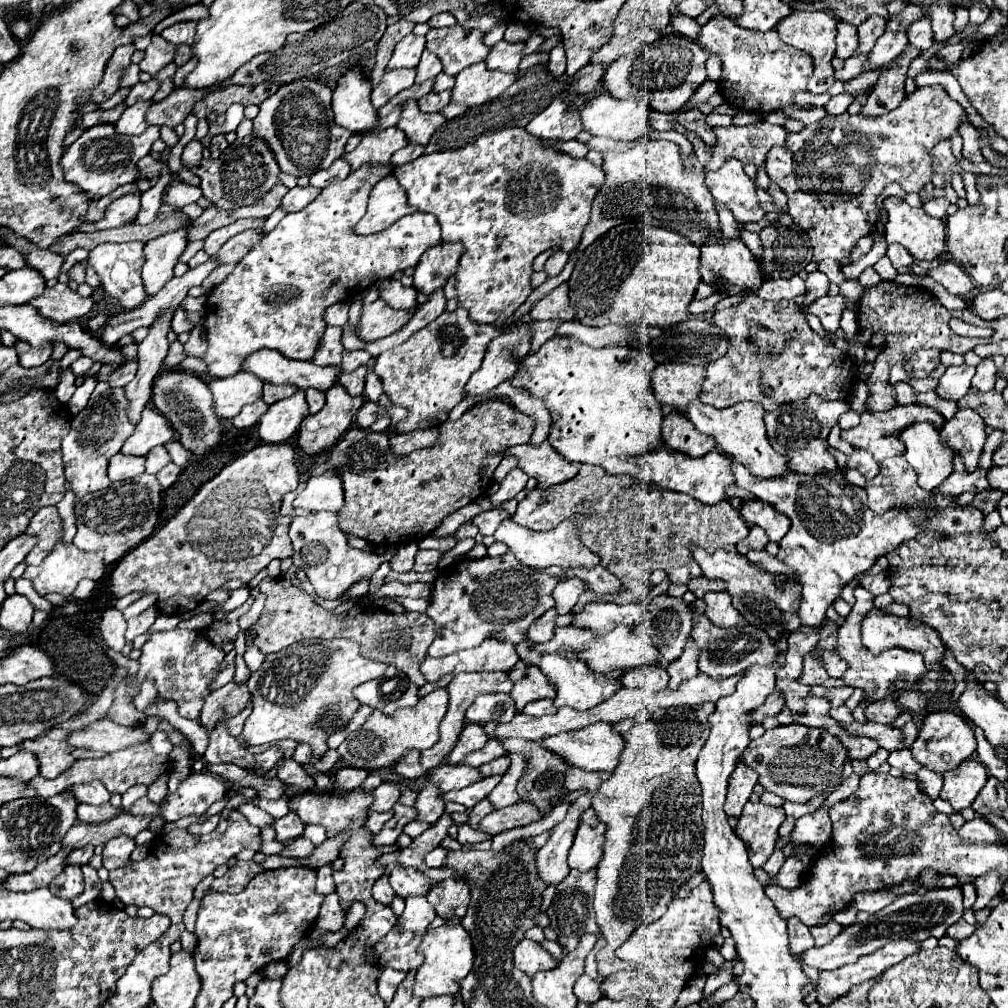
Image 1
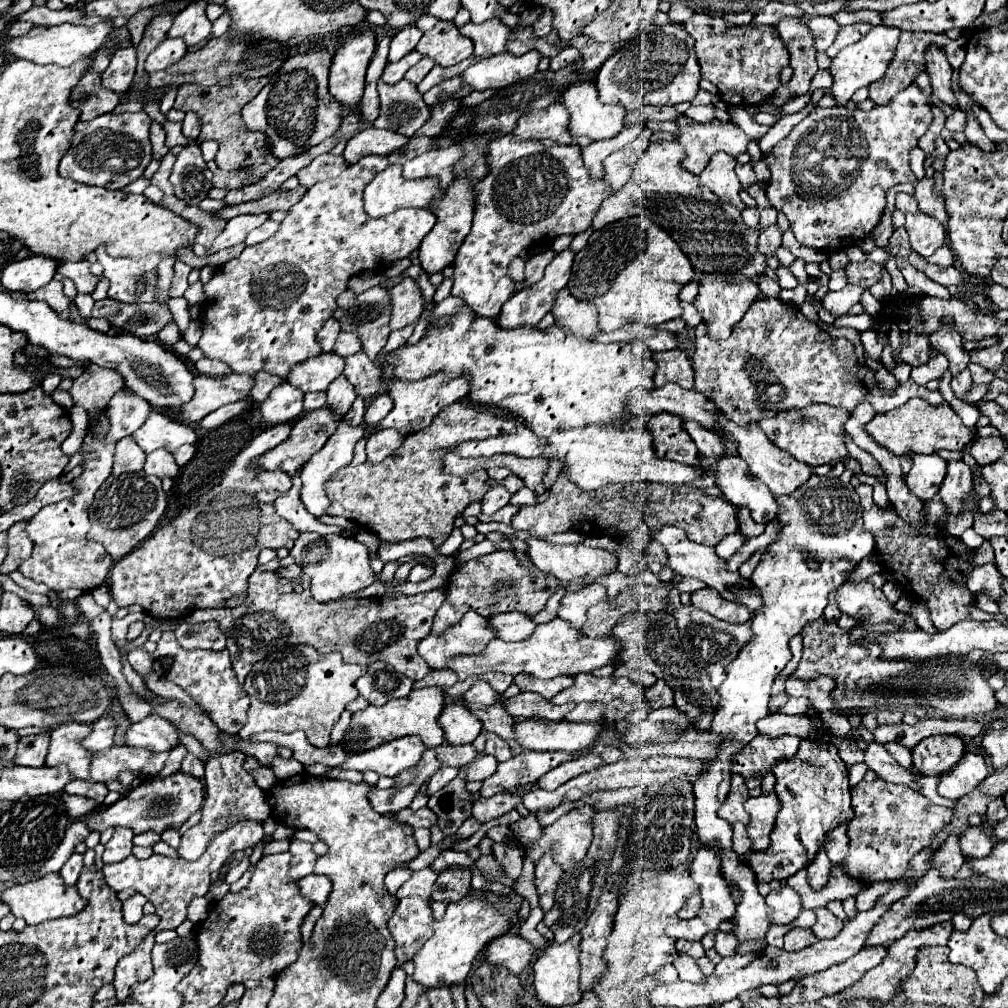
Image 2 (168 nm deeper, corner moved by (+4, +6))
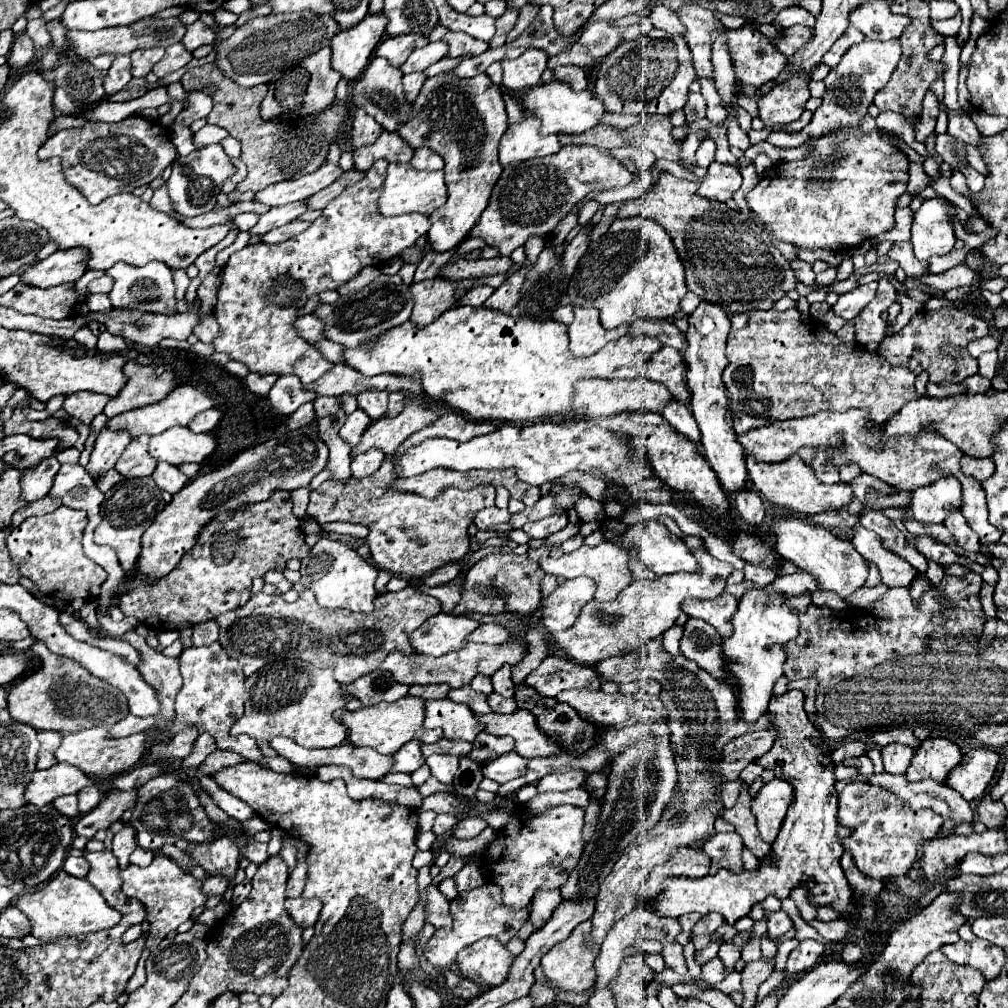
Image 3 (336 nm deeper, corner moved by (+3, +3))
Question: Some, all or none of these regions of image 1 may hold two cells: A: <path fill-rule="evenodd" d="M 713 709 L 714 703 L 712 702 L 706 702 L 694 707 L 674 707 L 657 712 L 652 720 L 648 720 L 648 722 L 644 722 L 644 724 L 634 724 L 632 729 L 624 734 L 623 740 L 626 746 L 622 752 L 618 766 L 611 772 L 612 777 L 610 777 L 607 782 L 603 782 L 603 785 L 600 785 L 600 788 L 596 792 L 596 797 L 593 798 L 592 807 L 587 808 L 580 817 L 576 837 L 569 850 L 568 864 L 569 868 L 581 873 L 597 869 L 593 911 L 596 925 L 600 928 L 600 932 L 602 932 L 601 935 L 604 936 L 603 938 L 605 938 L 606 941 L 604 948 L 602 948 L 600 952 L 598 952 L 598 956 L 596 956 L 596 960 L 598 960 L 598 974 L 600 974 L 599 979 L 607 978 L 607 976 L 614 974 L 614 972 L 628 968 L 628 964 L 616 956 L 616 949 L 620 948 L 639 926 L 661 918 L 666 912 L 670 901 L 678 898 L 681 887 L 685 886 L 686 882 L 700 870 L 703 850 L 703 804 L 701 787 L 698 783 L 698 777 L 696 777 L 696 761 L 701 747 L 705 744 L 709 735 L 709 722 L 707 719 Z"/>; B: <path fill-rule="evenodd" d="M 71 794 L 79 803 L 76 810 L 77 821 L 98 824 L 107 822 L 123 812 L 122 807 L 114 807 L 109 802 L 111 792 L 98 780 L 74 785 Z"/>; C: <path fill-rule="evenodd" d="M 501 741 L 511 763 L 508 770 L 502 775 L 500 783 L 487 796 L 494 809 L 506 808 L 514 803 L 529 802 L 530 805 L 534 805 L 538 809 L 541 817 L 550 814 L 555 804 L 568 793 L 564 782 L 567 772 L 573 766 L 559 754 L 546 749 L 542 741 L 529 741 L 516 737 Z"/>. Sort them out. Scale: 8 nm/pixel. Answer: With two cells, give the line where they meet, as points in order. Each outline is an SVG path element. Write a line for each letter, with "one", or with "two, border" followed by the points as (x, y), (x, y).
A: two, border (592, 807), (599, 820), (605, 826), (602, 854), (597, 863), (597, 868)
B: two, border (108, 802), (99, 804), (79, 803)
C: two, border (508, 754), (517, 751), (525, 758), (523, 771), (517, 779), (515, 786), (518, 802)

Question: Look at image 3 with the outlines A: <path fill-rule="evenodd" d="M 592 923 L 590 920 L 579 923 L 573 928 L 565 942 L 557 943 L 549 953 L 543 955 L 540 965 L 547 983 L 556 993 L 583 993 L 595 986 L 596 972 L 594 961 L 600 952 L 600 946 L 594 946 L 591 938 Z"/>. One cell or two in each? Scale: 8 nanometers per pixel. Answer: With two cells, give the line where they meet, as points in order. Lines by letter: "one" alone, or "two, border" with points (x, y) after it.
A: one

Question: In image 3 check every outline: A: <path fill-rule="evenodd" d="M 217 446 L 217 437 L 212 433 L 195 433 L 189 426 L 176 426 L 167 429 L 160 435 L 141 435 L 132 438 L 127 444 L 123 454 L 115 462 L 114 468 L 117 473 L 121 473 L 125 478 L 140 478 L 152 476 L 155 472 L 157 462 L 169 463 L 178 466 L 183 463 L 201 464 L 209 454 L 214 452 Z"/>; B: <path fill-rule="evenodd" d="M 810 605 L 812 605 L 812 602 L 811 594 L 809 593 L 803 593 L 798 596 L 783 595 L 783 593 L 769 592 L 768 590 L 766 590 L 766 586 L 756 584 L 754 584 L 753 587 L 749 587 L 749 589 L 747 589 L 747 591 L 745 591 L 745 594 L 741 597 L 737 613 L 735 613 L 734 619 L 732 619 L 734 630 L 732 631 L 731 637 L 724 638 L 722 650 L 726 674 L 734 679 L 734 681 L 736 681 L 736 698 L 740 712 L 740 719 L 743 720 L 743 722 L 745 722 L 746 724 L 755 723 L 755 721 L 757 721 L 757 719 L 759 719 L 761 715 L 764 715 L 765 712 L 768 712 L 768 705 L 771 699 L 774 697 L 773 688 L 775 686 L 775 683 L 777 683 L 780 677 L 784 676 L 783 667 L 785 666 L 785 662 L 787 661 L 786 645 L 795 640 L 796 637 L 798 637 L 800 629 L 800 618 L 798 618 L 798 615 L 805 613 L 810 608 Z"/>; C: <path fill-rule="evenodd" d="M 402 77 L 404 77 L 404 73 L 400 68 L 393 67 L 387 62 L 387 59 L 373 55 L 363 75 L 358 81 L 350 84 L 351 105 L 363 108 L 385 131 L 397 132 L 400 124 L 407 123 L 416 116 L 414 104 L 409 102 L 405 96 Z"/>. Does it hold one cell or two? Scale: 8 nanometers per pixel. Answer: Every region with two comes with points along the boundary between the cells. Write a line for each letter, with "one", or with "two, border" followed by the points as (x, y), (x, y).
A: two, border (150, 436), (147, 443), (147, 451), (158, 461)
B: one
C: one

